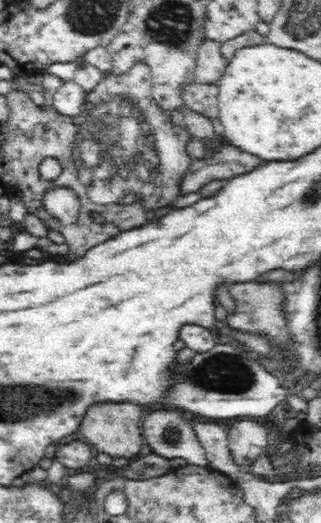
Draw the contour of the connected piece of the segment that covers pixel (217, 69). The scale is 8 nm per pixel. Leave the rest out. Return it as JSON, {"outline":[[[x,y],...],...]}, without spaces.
{"outline":[[[205,37],[197,50],[197,66],[194,80],[200,83],[217,84],[227,65],[220,52],[221,42]]]}

